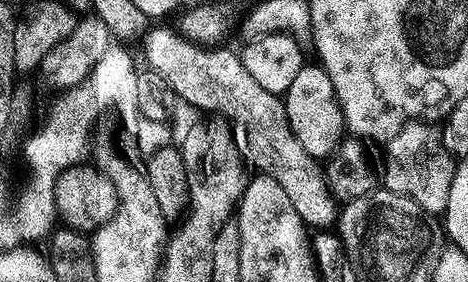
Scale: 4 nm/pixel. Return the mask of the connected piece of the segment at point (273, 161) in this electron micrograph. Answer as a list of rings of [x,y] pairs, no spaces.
[[[155,28],[143,40],[148,67],[163,74],[175,94],[191,107],[202,113],[222,112],[230,120],[226,121],[232,127],[233,141],[242,161],[253,163],[260,175],[269,176],[283,186],[287,198],[291,198],[291,206],[295,206],[306,227],[325,230],[330,227],[328,224],[334,225],[339,218],[339,204],[325,179],[325,168],[317,165],[320,164],[318,157],[307,154],[299,138],[295,138],[287,122],[284,99],[278,93],[263,90],[263,86],[247,74],[247,66],[243,66],[236,51],[221,48],[225,46],[209,49],[169,28]]]

